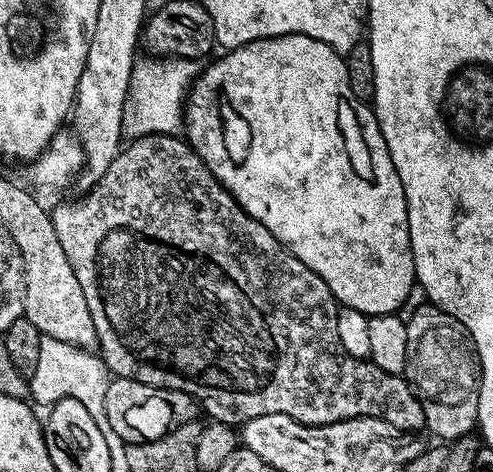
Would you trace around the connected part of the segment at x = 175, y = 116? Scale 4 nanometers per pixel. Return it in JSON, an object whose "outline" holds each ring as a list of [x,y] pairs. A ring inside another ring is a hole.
{"outline":[[[146,56],[136,60],[130,75],[121,129],[122,136],[129,141],[145,137],[148,133],[178,134],[185,125],[188,92],[201,72],[200,62],[195,59]]]}

